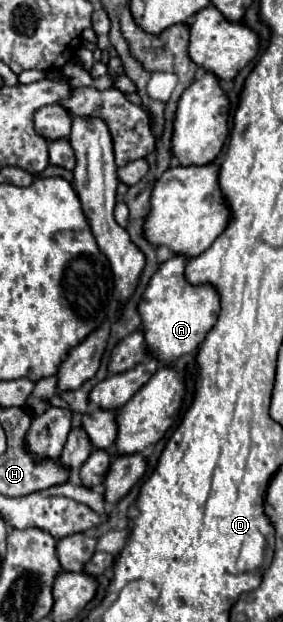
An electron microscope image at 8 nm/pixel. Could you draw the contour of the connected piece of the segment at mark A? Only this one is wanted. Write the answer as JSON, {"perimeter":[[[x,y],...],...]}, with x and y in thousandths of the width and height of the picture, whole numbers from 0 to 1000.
{"perimeter":[[[640,407],[569,423],[491,487],[491,506],[512,523],[505,532],[519,558],[562,580],[583,584],[618,584],[633,574],[682,568],[774,510],[767,465],[746,455],[675,458],[654,445],[654,426],[661,413]]]}

